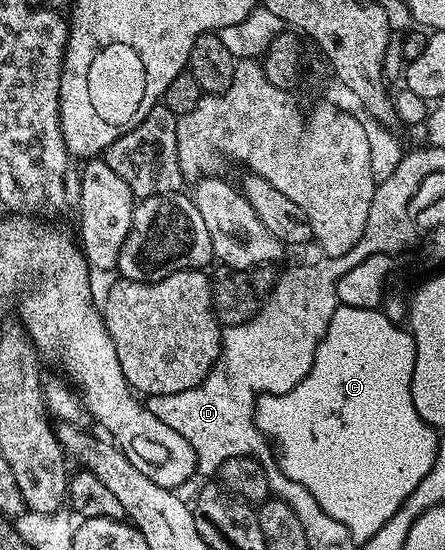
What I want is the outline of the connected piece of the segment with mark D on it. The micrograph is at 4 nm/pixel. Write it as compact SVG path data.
M220 350L211 370L199 386L183 393L153 395L146 400L149 412L154 413L170 431L177 432L196 454L198 474L216 474L225 460L252 458L265 459L262 465L265 475L280 474L281 465L274 450L258 430L255 420L256 386L269 382L269 367L257 363L253 355L227 357L227 350Z

